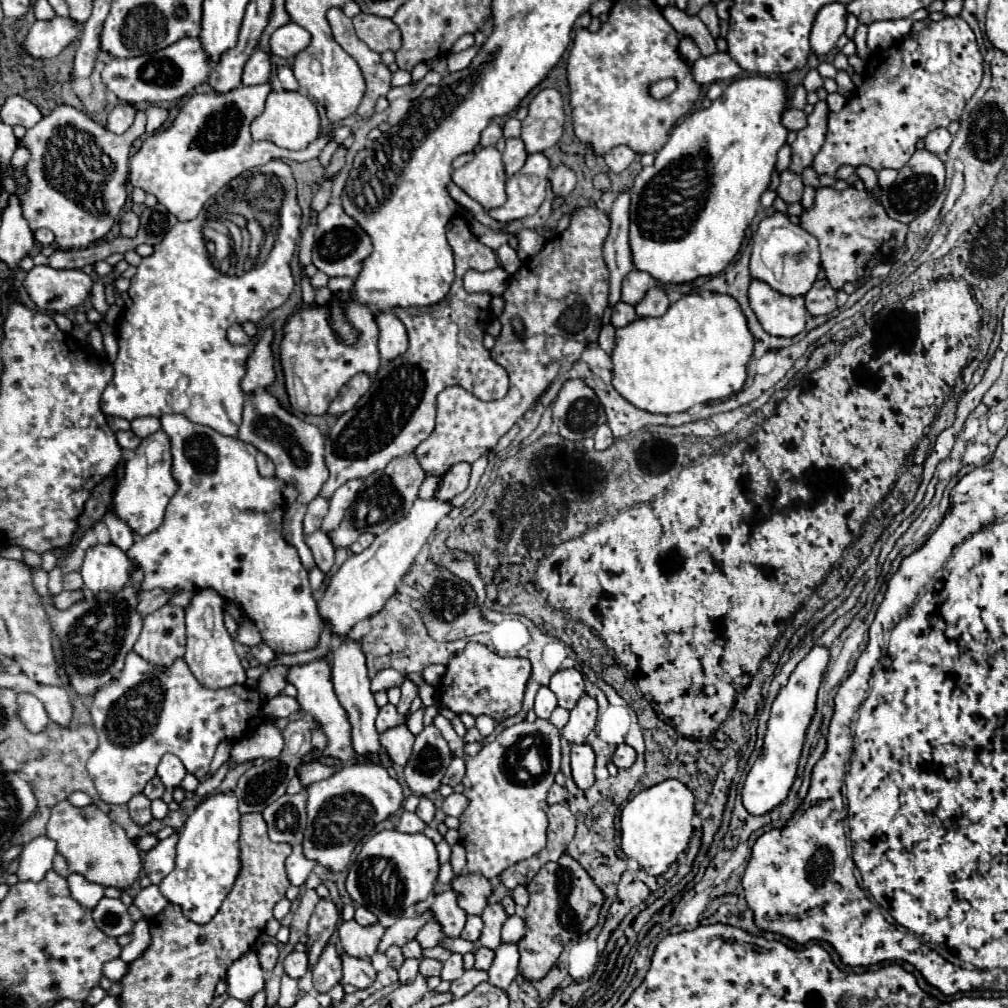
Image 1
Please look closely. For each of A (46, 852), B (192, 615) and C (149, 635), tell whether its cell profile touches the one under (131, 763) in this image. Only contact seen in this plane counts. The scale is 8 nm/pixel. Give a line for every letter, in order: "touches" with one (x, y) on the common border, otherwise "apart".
A: apart
B: touches (204, 686)
C: touches (155, 664)

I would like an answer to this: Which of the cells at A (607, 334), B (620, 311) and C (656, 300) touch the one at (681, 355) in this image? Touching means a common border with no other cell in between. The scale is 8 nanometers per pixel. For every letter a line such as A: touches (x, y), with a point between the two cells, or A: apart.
A: touches (615, 342)
B: touches (627, 324)
C: touches (655, 316)

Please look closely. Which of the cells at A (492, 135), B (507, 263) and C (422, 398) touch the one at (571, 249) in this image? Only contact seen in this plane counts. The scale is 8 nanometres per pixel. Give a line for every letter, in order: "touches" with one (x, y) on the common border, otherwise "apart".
A: apart
B: touches (517, 270)
C: touches (470, 392)

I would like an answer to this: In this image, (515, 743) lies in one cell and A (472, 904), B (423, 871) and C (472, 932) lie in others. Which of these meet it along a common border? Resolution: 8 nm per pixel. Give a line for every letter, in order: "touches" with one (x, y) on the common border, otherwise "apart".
A: touches (480, 874)
B: apart
C: apart

